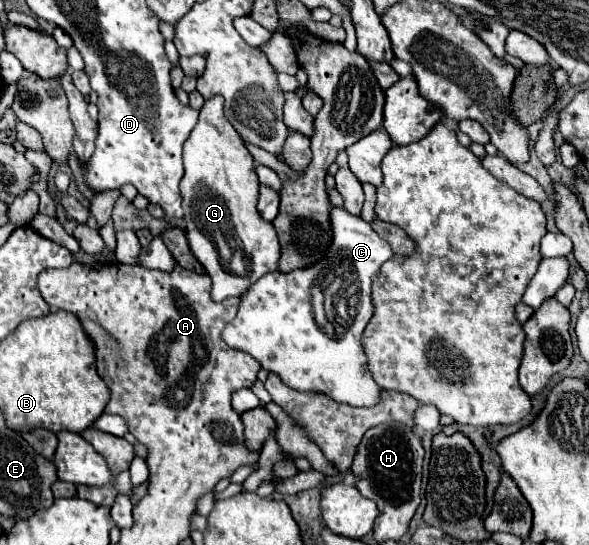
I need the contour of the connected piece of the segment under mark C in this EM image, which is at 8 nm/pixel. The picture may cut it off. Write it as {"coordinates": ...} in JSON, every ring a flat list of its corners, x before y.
{"coordinates":[[331,207,331,247,327,257,323,257,315,267,303,267,291,273,267,273,263,275,251,291,239,297,239,311,235,319,223,329,223,341,237,351,247,351,261,367,269,373,283,377,283,381,303,393,323,393,333,401,371,407,381,399,381,387,373,381,367,369,367,357,361,347,361,333,371,319,371,277,379,267,393,257,391,247,381,239,371,225,361,217,349,215,345,209]]}

